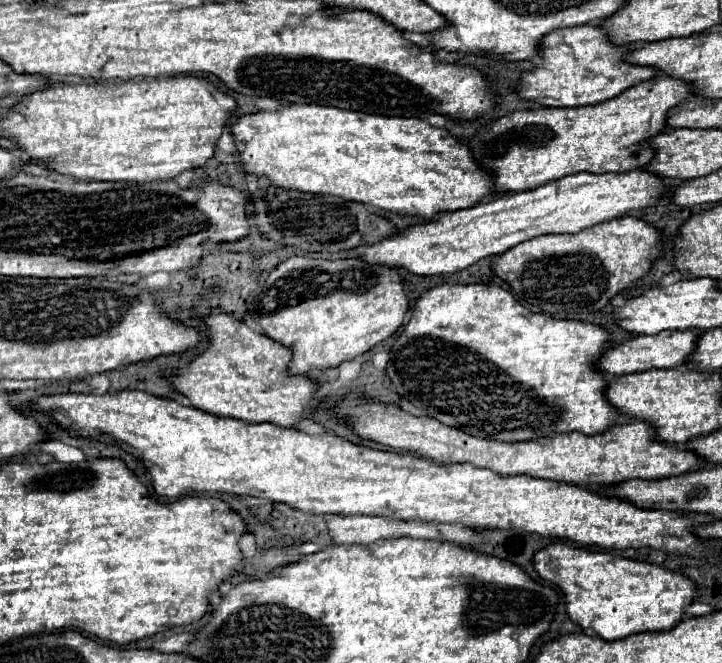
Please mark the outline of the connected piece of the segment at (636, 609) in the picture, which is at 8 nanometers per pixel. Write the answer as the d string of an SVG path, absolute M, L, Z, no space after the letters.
M562 542L550 544L544 550L536 552L534 568L544 580L560 586L566 596L566 610L570 620L580 624L582 628L592 628L604 640L622 640L638 632L668 632L684 618L686 608L698 596L698 586L690 582L690 578L666 570L658 564L630 560L608 552L590 552Z

